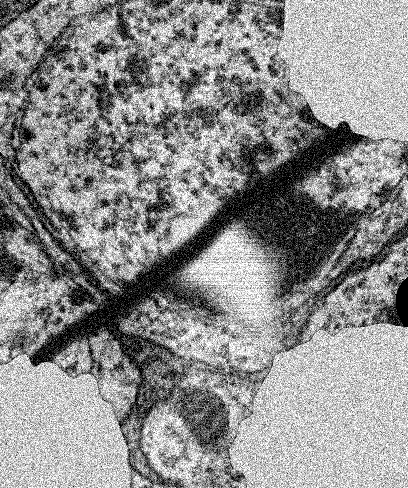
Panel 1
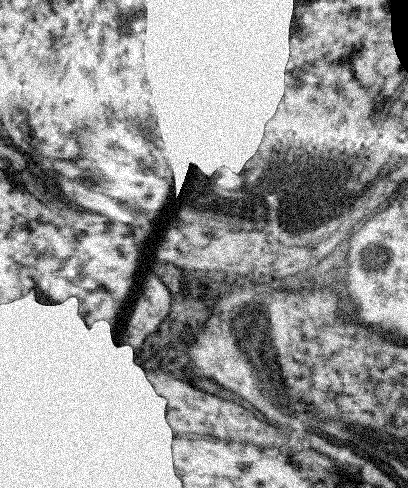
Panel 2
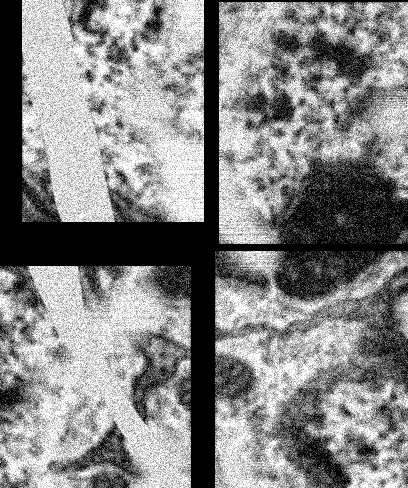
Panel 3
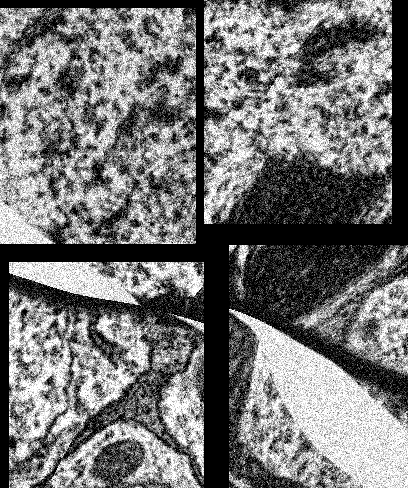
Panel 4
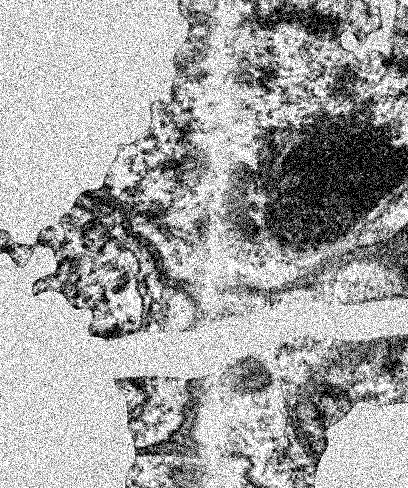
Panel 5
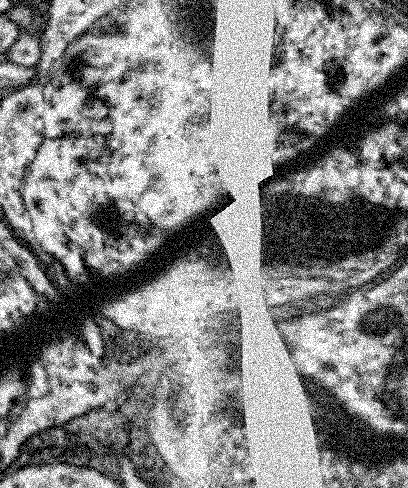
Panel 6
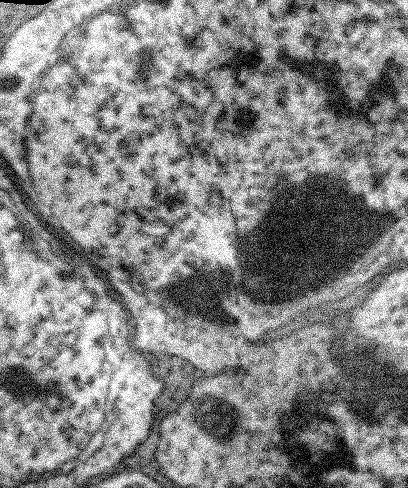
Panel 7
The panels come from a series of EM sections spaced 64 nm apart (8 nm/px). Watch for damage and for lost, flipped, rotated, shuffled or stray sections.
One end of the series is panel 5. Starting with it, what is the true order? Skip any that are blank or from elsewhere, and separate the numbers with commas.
5, 3, 7, 1, 4, 2, 6

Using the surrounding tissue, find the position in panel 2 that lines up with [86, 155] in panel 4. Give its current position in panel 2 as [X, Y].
[81, 59]

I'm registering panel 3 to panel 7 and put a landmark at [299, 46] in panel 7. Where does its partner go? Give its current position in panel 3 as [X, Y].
[335, 34]

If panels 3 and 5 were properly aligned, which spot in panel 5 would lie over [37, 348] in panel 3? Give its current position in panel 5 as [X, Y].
[105, 278]

